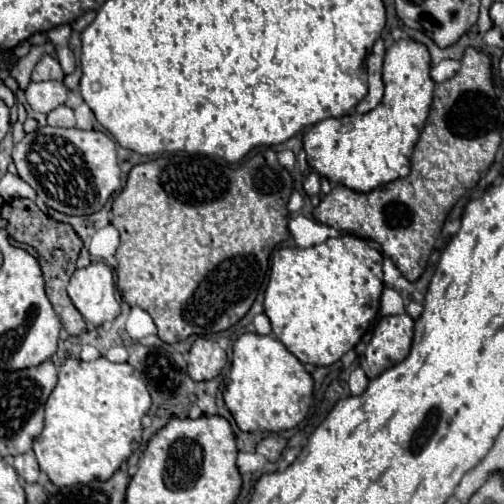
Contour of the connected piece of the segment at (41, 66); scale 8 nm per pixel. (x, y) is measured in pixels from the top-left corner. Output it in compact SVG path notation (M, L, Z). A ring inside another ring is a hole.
M44 55L38 61L38 65L34 67L34 71L32 71L32 81L48 81L48 79L62 81L64 79L64 71L62 71L60 63L54 57Z

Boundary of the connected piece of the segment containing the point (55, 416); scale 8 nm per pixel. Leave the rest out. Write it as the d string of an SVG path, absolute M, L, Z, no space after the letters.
M78 336L59 341L58 349L52 357L53 363L60 365L58 383L46 401L44 431L34 441L34 453L40 463L40 471L44 471L56 487L90 483L92 479L100 479L100 481L110 479L138 447L142 437L140 419L150 409L150 395L146 391L146 385L132 365L112 363L103 356L96 361L86 363L80 359L80 353L81 345Z

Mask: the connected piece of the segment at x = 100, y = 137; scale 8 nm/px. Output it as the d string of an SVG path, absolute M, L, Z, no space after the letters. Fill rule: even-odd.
M42 127L14 145L12 151L18 175L38 193L38 197L66 215L90 215L120 189L120 167L116 143L102 131L82 131L66 127Z

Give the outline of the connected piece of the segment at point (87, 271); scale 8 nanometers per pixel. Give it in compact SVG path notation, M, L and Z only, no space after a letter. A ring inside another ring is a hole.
M90 263L84 269L76 269L68 283L68 295L82 317L94 327L100 327L104 321L114 321L120 315L114 275L106 263Z

